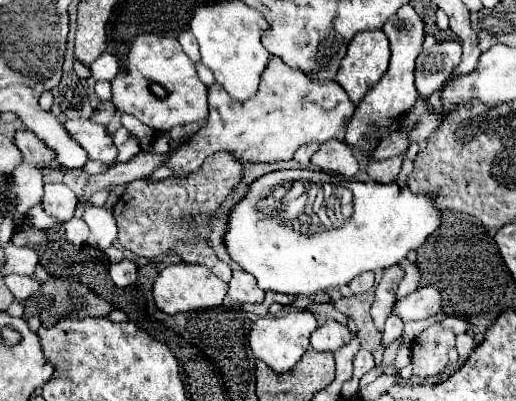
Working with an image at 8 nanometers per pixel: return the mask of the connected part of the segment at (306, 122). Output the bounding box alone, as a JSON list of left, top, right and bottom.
[165,58,355,176]

